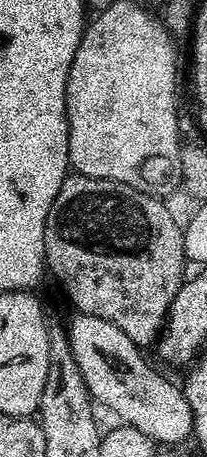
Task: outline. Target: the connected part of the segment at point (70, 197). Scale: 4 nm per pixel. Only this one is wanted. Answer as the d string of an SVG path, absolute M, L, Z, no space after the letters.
M68 174L45 221L45 263L63 291L75 302L75 311L101 317L130 337L140 349L158 340L173 297L185 282L183 227L171 216L162 198L146 195L117 181Z

